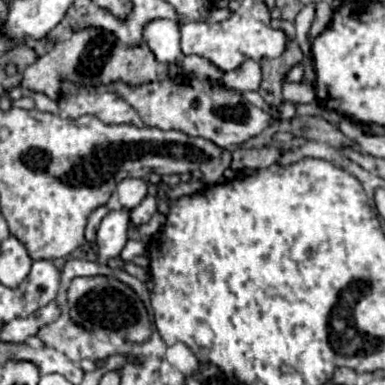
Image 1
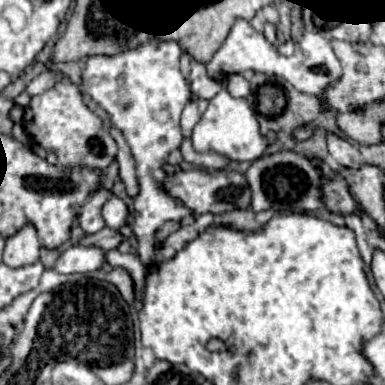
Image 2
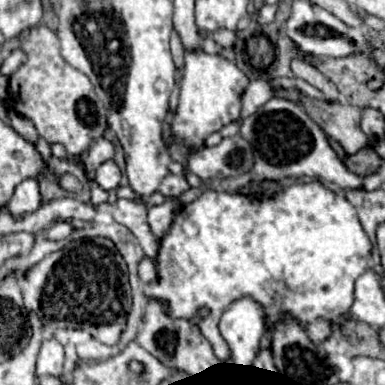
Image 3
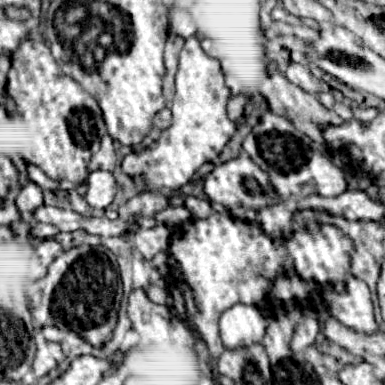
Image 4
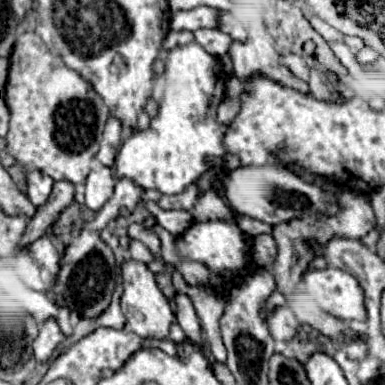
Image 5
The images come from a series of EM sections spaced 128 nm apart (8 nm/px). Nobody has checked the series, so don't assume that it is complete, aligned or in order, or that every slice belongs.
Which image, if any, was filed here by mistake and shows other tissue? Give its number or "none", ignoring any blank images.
none

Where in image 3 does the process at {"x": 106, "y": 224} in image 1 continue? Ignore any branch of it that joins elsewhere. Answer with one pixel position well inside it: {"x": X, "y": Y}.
{"x": 61, "y": 231}

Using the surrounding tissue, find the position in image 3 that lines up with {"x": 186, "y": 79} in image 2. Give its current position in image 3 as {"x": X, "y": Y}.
{"x": 172, "y": 43}

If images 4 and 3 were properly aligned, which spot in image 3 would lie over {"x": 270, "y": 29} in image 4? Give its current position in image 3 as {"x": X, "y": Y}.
{"x": 273, "y": 11}

